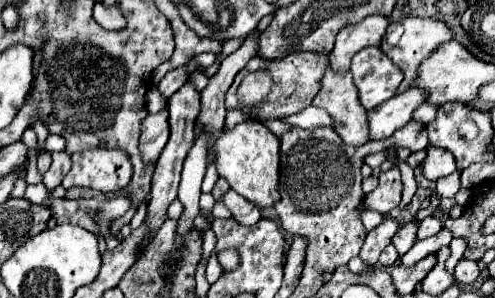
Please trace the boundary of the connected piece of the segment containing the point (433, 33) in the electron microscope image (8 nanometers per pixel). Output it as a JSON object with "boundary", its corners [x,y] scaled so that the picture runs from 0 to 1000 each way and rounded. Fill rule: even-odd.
{"boundary":[[[818,57],[802,77],[790,77],[774,138],[770,138],[770,171],[818,245],[816,268],[802,299],[802,312],[812,312],[830,292],[830,279],[842,265],[842,225],[851,218],[851,205],[859,205],[867,185],[875,185],[875,171],[883,171],[883,158],[891,158],[895,144],[915,131],[915,97],[891,70],[891,64],[842,64],[842,57]]]}

